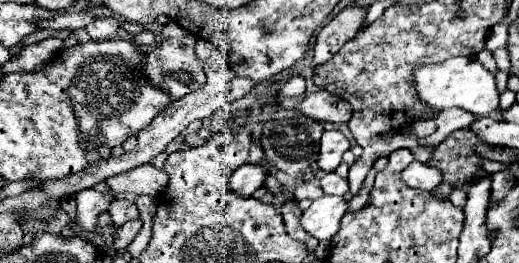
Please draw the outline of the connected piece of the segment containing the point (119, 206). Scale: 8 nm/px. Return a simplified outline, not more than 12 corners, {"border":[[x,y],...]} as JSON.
{"border":[[114,199],[108,213],[116,227],[138,217],[138,207],[128,199]]}

